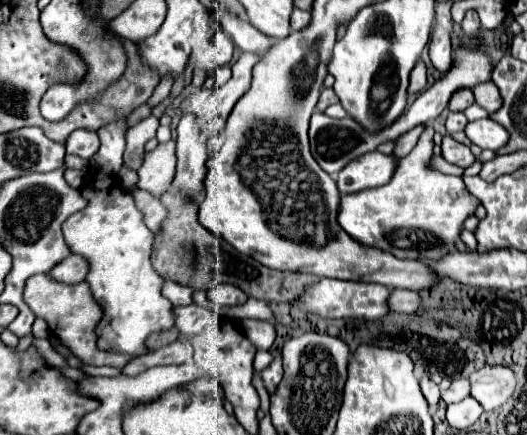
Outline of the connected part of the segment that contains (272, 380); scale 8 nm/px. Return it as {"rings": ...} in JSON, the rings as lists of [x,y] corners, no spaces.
{"rings":[[[275,357],[275,359],[273,359],[273,363],[271,363],[267,369],[263,369],[263,371],[261,371],[261,377],[263,377],[263,381],[265,381],[267,391],[269,391],[269,393],[275,393],[275,391],[277,391],[279,381],[281,381],[281,377],[283,377],[281,357]]]}

